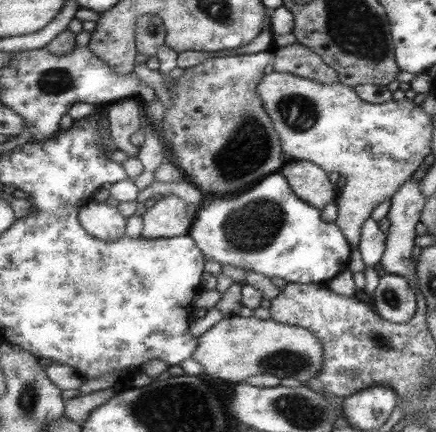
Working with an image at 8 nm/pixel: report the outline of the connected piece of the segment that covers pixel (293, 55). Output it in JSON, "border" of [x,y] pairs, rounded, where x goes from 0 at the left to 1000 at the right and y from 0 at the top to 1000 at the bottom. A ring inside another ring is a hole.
{"border":[[[677,100],[633,111],[631,118],[631,144],[624,148],[631,167],[663,167],[677,176],[709,178],[741,194],[778,192],[773,167],[709,111]]]}

